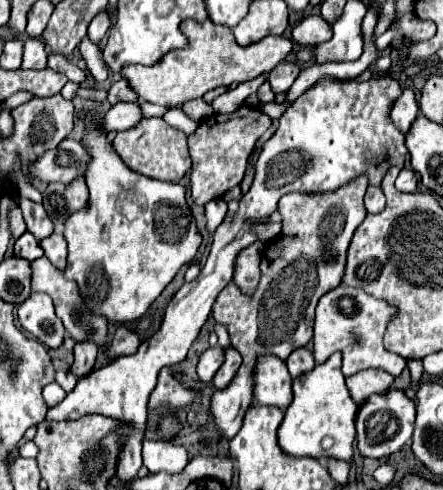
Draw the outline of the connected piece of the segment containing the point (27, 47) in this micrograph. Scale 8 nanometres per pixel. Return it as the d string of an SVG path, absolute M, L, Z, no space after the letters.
M28 38L24 42L24 60L22 60L22 68L34 68L34 70L42 70L46 68L46 44L38 38Z

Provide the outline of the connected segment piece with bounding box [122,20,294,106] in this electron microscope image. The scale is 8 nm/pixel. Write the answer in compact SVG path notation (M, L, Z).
M184 20L180 28L188 38L186 48L166 52L162 60L152 66L126 64L122 68L122 76L128 80L130 88L138 94L140 100L162 104L162 106L168 106L168 104L182 106L188 100L202 98L208 90L216 86L240 84L240 82L254 80L260 74L268 74L294 48L294 42L286 36L268 36L250 46L238 46L228 26L218 26L210 20L204 20L204 22Z

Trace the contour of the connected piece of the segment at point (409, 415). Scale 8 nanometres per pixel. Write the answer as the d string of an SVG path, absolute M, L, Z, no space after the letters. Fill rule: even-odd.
M388 388L382 394L372 394L362 404L356 416L356 440L360 454L368 458L386 458L398 452L406 444L406 440L410 440L414 420L416 420L416 404L410 398L406 398L402 390Z

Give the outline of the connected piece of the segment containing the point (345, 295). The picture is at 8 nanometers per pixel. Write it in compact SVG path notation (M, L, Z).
M340 284L338 288L330 290L320 298L316 308L314 338L312 338L316 364L326 362L334 352L340 352L342 372L346 378L364 368L382 368L392 376L398 376L406 368L406 360L402 356L390 354L382 344L382 336L386 332L392 314L394 310L390 304L384 304L384 300L368 296L364 290L356 290L346 284Z

